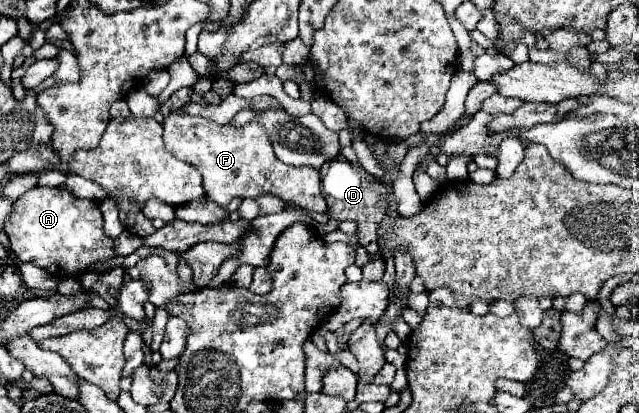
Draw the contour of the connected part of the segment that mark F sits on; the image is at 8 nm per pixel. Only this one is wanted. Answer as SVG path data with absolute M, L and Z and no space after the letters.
M172 113L165 119L163 128L166 148L178 160L196 166L202 174L208 200L226 206L236 196L256 198L260 194L274 194L284 202L292 202L310 212L326 212L318 170L310 166L288 166L278 162L266 132L256 122L244 124L242 128L232 128L230 124L216 126L200 116Z

